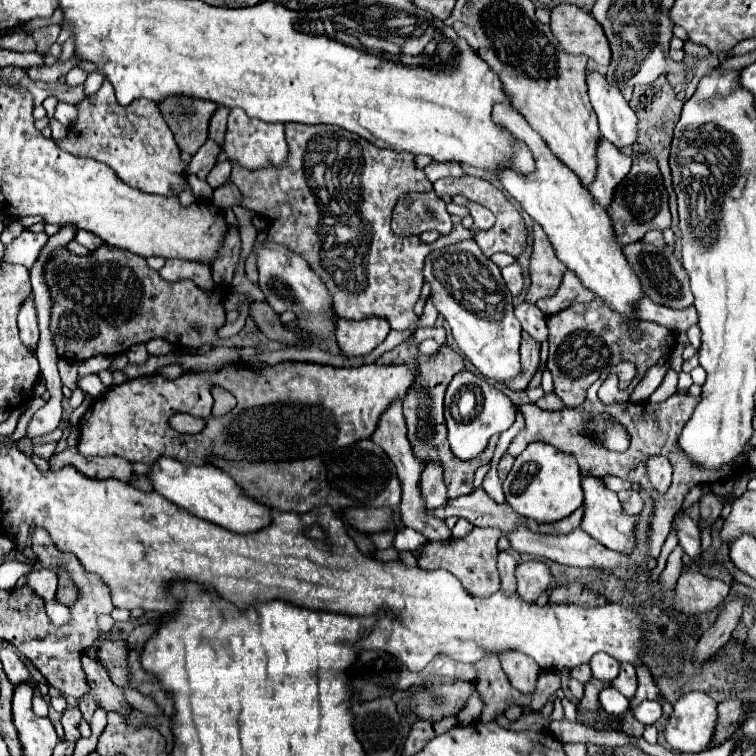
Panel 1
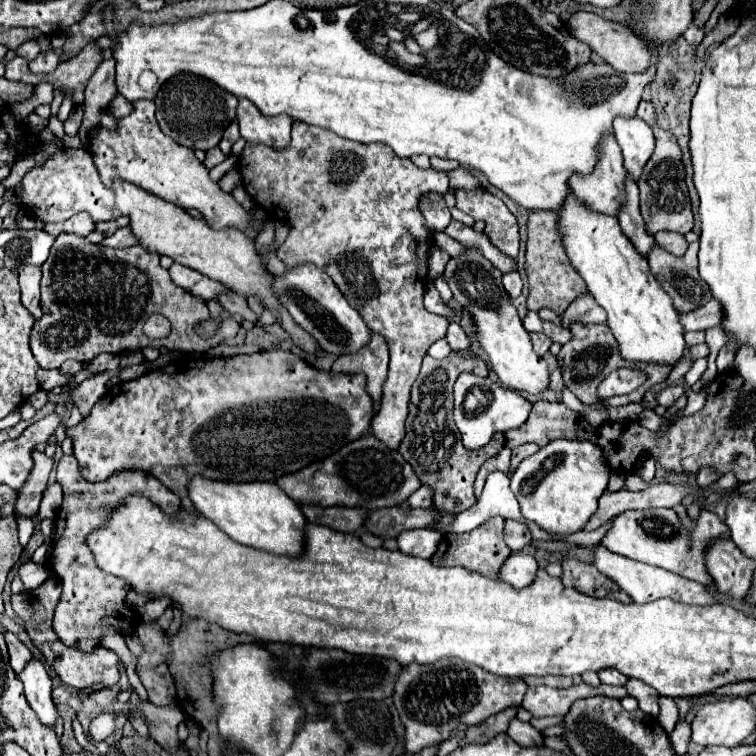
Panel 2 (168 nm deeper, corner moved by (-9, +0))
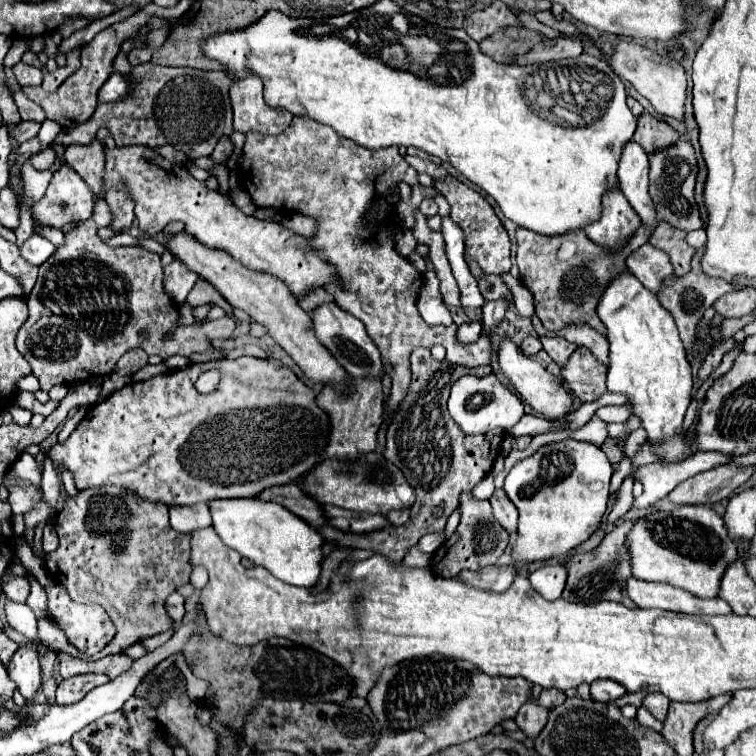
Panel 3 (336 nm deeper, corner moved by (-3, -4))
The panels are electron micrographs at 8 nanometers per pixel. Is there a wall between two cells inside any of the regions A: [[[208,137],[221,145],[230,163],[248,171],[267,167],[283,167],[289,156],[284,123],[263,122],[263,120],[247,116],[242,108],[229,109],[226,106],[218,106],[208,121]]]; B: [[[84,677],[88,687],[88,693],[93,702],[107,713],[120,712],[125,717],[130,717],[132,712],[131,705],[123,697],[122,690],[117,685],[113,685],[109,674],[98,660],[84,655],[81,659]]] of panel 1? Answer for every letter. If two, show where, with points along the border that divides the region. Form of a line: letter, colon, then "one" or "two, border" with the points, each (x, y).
A: two, border (230, 109), (225, 127), (222, 145)
B: one

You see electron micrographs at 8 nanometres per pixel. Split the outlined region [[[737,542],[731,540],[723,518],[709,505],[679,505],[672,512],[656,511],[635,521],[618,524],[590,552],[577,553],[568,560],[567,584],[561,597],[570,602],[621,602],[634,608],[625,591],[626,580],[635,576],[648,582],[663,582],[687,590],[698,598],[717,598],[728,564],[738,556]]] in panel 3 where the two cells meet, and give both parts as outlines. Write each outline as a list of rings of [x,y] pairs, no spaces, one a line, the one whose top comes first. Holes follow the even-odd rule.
[[[679,505],[672,512],[659,510],[648,516],[641,515],[633,521],[623,547],[629,557],[631,576],[648,582],[671,584],[705,599],[717,598],[722,576],[728,564],[734,562],[739,554],[737,542],[731,540],[723,518],[709,505]]]
[[[625,520],[618,524],[600,542],[600,545],[590,552],[577,553],[568,560],[565,565],[567,569],[567,584],[561,597],[570,602],[597,603],[601,601],[621,602],[627,608],[634,608],[625,591],[626,580],[631,576],[629,557],[625,552],[623,544],[626,534],[632,529],[633,521]]]

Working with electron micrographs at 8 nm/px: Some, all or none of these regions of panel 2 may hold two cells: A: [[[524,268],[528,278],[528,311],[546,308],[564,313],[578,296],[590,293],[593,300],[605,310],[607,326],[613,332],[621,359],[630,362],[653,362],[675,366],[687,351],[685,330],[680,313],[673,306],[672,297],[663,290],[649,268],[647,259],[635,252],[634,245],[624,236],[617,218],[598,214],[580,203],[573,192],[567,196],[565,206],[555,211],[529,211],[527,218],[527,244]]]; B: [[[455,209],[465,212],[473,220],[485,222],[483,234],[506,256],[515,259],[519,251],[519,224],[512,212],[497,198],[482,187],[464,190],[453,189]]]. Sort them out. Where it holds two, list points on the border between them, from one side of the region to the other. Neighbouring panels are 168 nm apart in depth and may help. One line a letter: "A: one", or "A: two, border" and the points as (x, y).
A: two, border (558, 212), (558, 230), (563, 247), (571, 266), (582, 278), (589, 292)
B: one

